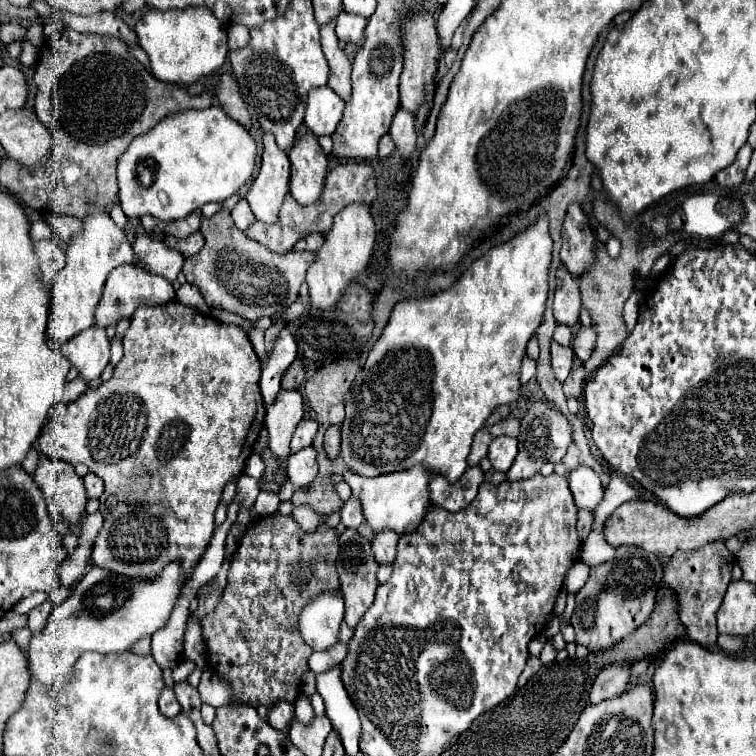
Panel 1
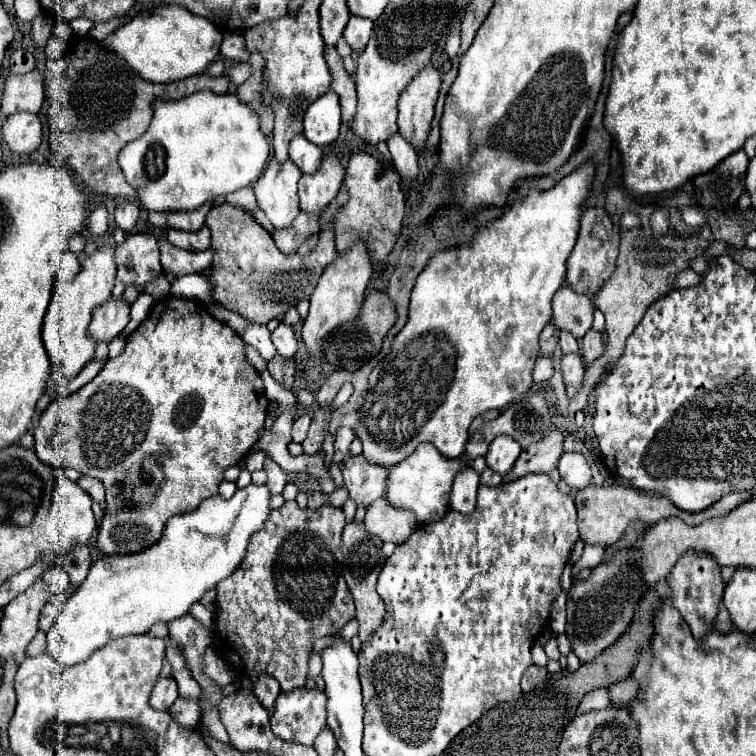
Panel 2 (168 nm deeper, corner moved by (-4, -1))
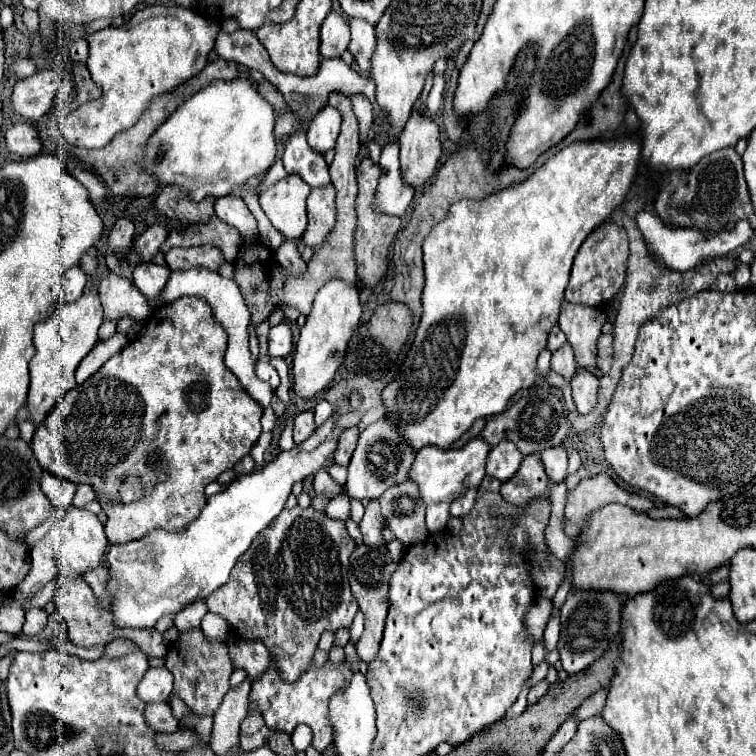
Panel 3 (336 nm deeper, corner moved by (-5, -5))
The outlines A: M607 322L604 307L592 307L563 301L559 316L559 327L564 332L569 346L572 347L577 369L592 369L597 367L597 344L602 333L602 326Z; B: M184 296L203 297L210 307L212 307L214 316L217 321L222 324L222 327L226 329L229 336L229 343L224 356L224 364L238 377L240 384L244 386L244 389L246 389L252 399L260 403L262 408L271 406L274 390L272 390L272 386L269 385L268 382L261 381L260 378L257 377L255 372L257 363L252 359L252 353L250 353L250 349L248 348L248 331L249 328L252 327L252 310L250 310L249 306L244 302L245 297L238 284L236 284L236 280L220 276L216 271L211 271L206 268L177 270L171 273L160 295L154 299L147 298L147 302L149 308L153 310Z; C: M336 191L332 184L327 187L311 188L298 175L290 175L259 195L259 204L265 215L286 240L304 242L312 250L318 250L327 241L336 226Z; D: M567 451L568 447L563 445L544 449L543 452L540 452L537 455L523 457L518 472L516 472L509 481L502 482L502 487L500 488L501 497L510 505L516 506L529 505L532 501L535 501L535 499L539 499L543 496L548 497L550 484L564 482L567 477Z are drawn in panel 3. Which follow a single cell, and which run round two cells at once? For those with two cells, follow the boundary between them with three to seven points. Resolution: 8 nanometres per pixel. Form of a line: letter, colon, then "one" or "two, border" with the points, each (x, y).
A: one
B: one
C: two, border (311, 188), (306, 199), (307, 224), (300, 237), (301, 240)
D: two, border (537, 454), (543, 470), (551, 482)

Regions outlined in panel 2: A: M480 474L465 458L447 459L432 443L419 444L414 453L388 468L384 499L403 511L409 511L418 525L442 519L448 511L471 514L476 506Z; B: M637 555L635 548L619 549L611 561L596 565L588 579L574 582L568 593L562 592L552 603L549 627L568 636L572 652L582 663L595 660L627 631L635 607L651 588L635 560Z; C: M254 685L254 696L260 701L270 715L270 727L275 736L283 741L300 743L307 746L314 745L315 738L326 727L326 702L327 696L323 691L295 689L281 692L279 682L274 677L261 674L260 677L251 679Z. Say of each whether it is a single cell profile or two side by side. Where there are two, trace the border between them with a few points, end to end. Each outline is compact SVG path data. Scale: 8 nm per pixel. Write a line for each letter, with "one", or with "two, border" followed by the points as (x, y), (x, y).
A: two, border (468, 465), (452, 480), (448, 500), (450, 509)
B: two, border (567, 593), (565, 602), (566, 633)
C: two, border (281, 692), (274, 700), (274, 708), (270, 716)

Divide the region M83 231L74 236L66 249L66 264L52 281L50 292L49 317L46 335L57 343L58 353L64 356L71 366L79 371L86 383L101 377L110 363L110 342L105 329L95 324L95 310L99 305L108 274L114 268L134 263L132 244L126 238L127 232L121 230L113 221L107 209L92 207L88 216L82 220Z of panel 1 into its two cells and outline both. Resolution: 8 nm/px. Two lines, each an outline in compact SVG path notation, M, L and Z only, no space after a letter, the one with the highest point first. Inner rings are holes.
M92 207L82 222L83 231L65 244L66 264L58 272L56 280L52 281L49 290L46 335L57 343L58 353L71 338L95 324L95 310L103 295L108 274L118 266L134 263L135 259L132 244L126 238L127 232L116 226L107 209Z
M92 326L62 346L61 355L79 371L86 383L101 377L110 363L110 342L105 329Z

